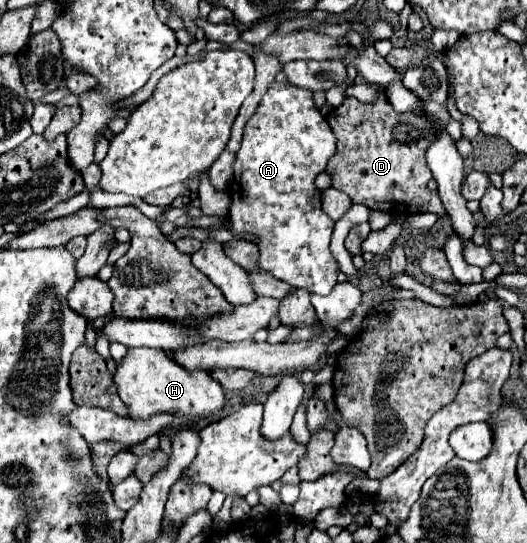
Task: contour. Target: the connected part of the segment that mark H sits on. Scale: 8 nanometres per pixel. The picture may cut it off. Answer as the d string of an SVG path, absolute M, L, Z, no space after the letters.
M133 348L127 352L123 364L117 366L113 376L121 400L129 406L129 414L135 420L149 420L155 414L173 414L175 418L207 418L219 414L227 400L221 384L209 376L209 372L193 370L187 372L183 366L177 366L169 354L163 350Z

